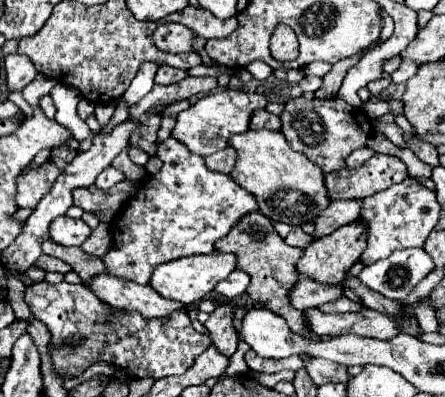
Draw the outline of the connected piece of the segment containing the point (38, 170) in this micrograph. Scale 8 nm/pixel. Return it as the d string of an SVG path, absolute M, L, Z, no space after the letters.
M45 161L43 165L33 165L29 171L19 175L17 181L17 205L19 207L31 207L49 193L55 179L61 175L61 169L53 165L53 161Z

